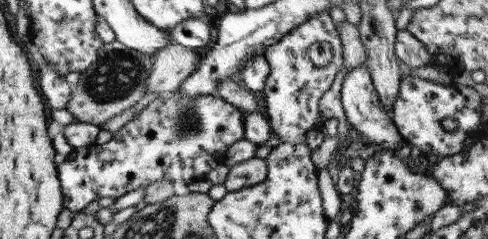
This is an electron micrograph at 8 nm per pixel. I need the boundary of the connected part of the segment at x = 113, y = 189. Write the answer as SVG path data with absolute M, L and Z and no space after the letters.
M176 93L161 95L114 132L107 143L92 143L90 147L76 148L68 154L65 163L58 168L62 207L80 212L90 201L100 197L117 198L158 181L183 181L188 184L205 177L211 169L221 164L228 147L243 137L242 112L220 97L206 95L188 98Z

